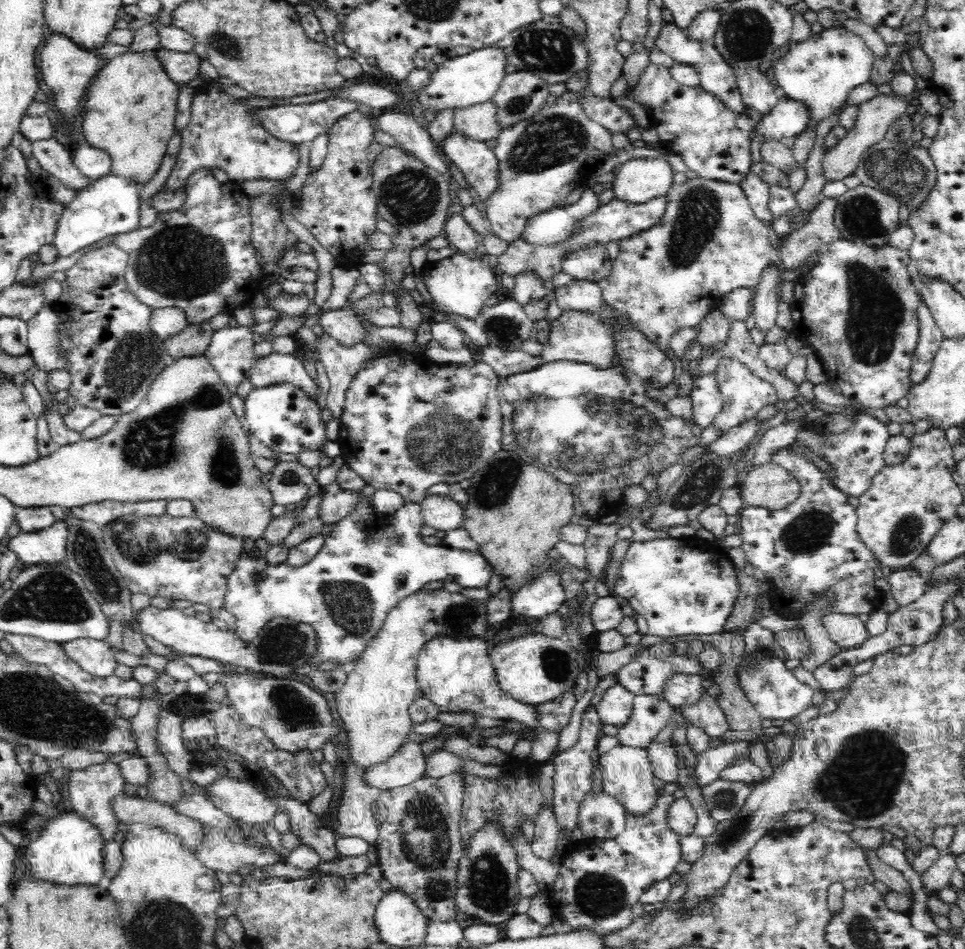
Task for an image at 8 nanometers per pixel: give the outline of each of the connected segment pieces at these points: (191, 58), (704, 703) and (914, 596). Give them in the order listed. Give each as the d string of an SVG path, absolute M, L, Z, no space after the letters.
M158 45L155 48L157 56L160 57L162 65L170 80L176 84L188 84L193 79L200 77L201 58L194 51L176 52L166 50Z
M707 693L698 703L682 706L680 711L689 720L690 725L704 729L710 738L723 735L730 730L726 713L717 700Z
M911 565L906 567L905 571L892 572L887 580L892 587L891 594L899 608L908 606L907 604L921 598L928 588L926 578L920 576Z

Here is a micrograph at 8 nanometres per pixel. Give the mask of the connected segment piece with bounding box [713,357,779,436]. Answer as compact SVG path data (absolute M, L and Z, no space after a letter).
M725 358L719 361L714 376L718 379L718 390L722 393L722 410L713 420L714 430L722 436L731 428L737 427L740 423L745 423L750 418L755 418L756 414L767 404L778 402L776 397L776 388L760 376L756 376L748 365L738 359Z

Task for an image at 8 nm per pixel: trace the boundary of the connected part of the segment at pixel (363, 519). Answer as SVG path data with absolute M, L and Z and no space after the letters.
M361 490L354 491L358 491L358 500L355 501L354 508L352 508L346 516L342 517L342 520L333 524L330 534L324 536L323 548L319 549L318 554L316 554L310 562L304 564L304 566L300 566L300 568L291 568L288 564L285 564L285 562L278 564L278 566L269 566L264 553L259 553L258 556L253 556L253 554L251 554L251 550L256 548L253 540L244 540L244 552L242 552L242 556L238 558L234 572L230 574L223 606L224 609L228 610L228 612L235 617L235 634L241 637L242 640L248 642L248 640L252 640L254 637L258 636L262 631L262 628L264 628L267 623L273 621L274 618L290 618L294 621L310 625L310 627L314 629L314 632L316 632L317 655L309 660L310 664L312 664L312 662L314 664L320 664L321 662L336 662L336 664L344 664L342 667L347 669L354 666L356 660L358 660L358 656L364 652L364 649L369 644L370 640L372 640L372 638L374 638L374 636L376 636L376 634L382 629L390 610L395 608L400 600L404 600L404 598L414 595L414 592L418 592L418 590L421 590L426 584L442 580L458 584L461 589L486 589L486 586L489 585L493 569L489 562L487 562L478 552L468 552L467 550L449 548L445 545L430 546L430 544L425 544L424 541L422 541L422 535L420 534L420 527L423 525L421 505L414 502L404 502L394 514L380 514L377 510L374 510L373 507L368 507L368 501L366 501L364 496L360 494Z

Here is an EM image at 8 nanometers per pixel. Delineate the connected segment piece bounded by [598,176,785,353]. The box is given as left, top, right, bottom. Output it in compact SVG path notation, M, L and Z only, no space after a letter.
M699 176L683 184L672 184L666 197L667 210L659 224L622 239L618 243L619 254L613 261L610 274L598 282L603 303L613 313L609 321L615 321L618 313L625 316L629 324L653 341L662 353L671 350L670 338L674 332L680 328L699 326L705 314L716 308L725 294L737 288L754 289L766 266L776 262L782 271L785 270L779 255L780 237L776 235L772 223L756 218L740 184Z

